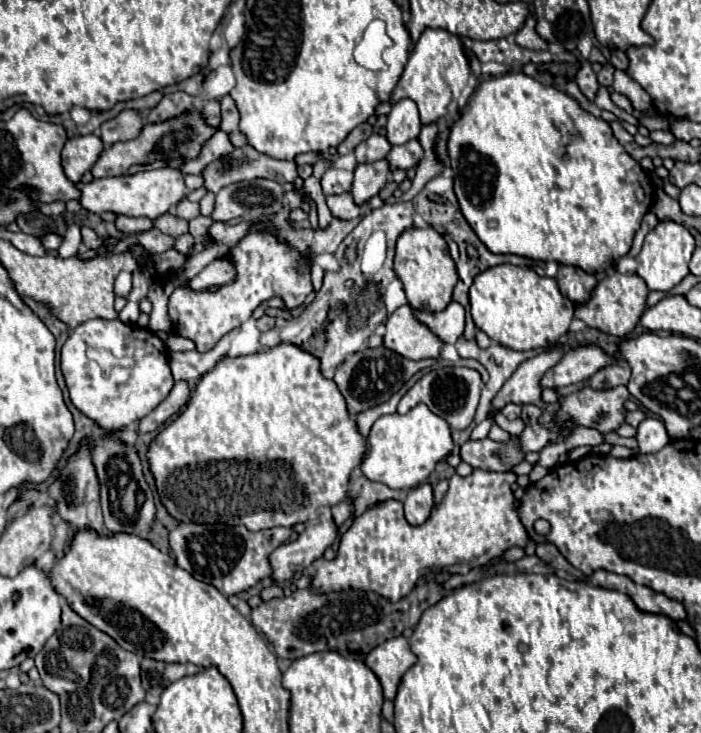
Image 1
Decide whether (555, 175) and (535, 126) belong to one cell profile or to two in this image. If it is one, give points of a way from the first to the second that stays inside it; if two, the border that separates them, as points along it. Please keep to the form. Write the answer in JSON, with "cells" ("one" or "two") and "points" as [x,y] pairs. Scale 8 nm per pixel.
{"cells":"one","points":[[549,170]]}

